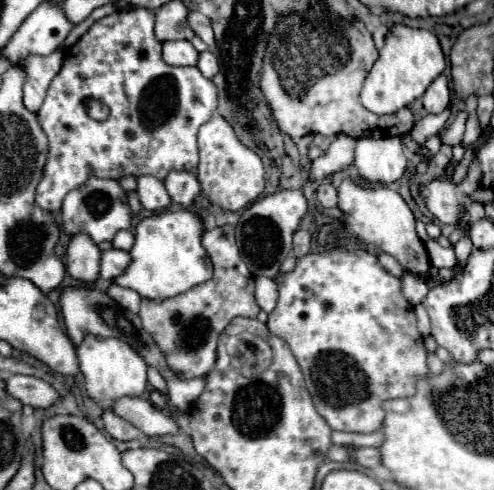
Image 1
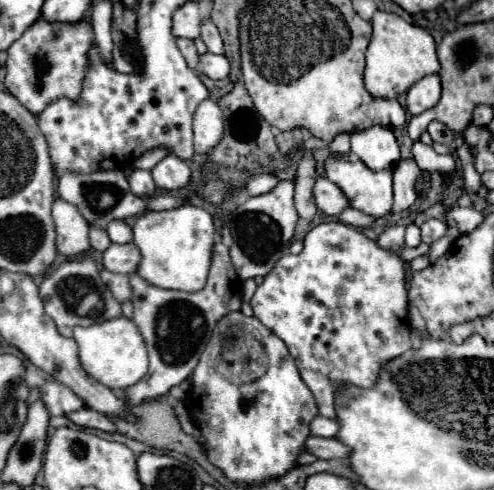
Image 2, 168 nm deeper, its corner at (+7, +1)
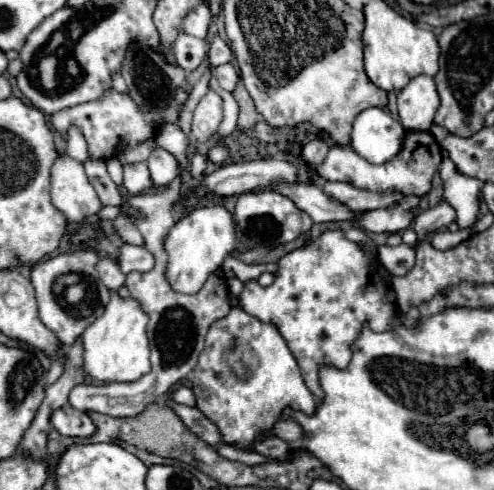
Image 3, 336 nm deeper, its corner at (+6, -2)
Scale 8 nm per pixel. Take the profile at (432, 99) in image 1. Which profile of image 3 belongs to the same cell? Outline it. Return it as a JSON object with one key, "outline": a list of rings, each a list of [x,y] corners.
{"outline":[[[428,75],[414,77],[398,93],[398,113],[406,131],[428,131],[432,117],[440,107],[436,83]]]}

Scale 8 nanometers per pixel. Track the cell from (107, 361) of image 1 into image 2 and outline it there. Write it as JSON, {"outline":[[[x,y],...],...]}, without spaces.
{"outline":[[[123,314],[117,320],[103,320],[89,328],[75,328],[75,342],[79,346],[79,360],[89,376],[111,390],[123,390],[139,382],[147,372],[147,348],[143,336],[131,318]]]}

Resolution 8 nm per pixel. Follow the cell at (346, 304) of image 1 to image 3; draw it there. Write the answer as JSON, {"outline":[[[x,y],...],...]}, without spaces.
{"outline":[[[342,229],[336,231],[324,231],[318,239],[310,241],[306,247],[296,249],[292,253],[286,253],[278,261],[276,279],[270,287],[260,287],[256,281],[250,281],[244,285],[244,291],[240,295],[240,307],[248,311],[252,317],[260,319],[262,323],[272,323],[288,343],[288,349],[292,351],[294,359],[300,365],[302,377],[310,393],[324,401],[324,391],[320,387],[318,371],[324,365],[346,369],[352,359],[352,345],[358,339],[364,325],[368,325],[372,331],[390,331],[392,323],[398,313],[398,303],[394,289],[384,281],[384,277],[378,273],[380,261],[374,253],[368,253],[358,243],[348,241]]]}

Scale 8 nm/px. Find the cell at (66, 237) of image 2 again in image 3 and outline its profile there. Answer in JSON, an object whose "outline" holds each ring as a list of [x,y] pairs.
{"outline":[[[60,155],[52,167],[52,205],[68,223],[80,225],[102,209],[102,203],[88,183],[82,163]]]}

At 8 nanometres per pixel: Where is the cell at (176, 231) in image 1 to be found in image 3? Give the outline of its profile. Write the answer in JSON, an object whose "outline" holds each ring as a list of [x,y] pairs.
{"outline":[[[202,205],[192,209],[188,215],[184,215],[170,233],[166,235],[164,249],[168,255],[166,263],[166,279],[178,293],[198,293],[208,279],[210,273],[214,273],[222,261],[228,257],[232,249],[238,249],[240,243],[236,239],[234,221],[232,215],[226,211],[224,205]]]}

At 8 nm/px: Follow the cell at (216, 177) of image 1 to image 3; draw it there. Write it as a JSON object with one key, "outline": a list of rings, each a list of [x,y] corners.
{"outline":[[[208,89],[208,93],[200,99],[200,103],[194,111],[194,119],[192,119],[194,139],[200,143],[212,139],[220,121],[222,121],[222,99],[218,93]]]}

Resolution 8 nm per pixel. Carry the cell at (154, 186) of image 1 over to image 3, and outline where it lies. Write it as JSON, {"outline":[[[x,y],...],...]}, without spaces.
{"outline":[[[134,163],[130,167],[124,167],[124,187],[130,195],[140,195],[152,189],[152,179],[146,163]]]}

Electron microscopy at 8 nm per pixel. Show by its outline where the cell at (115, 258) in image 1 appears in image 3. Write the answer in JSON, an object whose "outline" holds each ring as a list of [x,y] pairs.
{"outline":[[[122,245],[118,265],[124,275],[132,271],[150,271],[150,267],[154,267],[154,255],[138,245]]]}

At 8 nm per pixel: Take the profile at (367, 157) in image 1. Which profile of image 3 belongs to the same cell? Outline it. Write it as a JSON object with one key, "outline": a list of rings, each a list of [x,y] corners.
{"outline":[[[370,107],[356,117],[350,147],[366,161],[382,165],[400,153],[402,141],[402,125],[388,111]]]}

